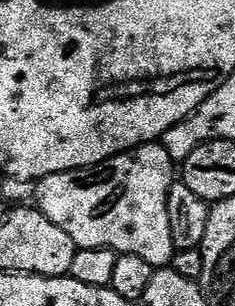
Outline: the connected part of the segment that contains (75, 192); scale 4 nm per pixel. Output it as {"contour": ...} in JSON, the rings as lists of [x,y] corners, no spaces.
{"contour":[[[147,142],[125,154],[115,154],[85,170],[67,170],[35,183],[35,205],[81,250],[106,248],[117,254],[142,256],[153,268],[168,268],[176,255],[170,237],[166,200],[174,181],[174,163],[163,144]]]}

